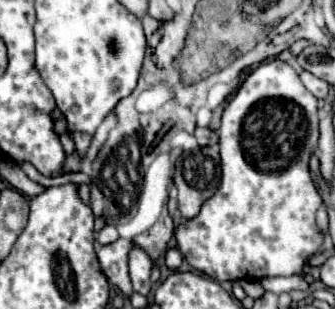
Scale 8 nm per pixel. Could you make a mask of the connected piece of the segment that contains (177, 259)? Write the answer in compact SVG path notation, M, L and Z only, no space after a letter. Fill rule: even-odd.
M169 249L167 255L165 255L165 263L167 263L167 267L171 271L177 271L181 267L181 263L183 263L183 255L179 253L179 249Z

